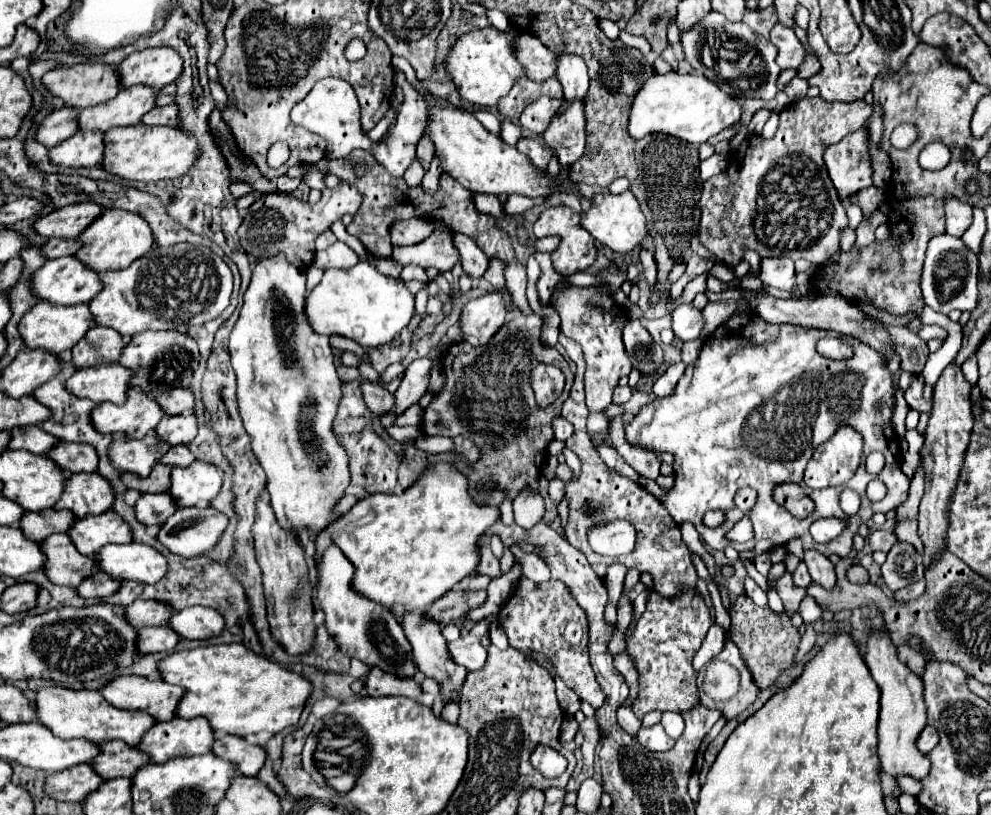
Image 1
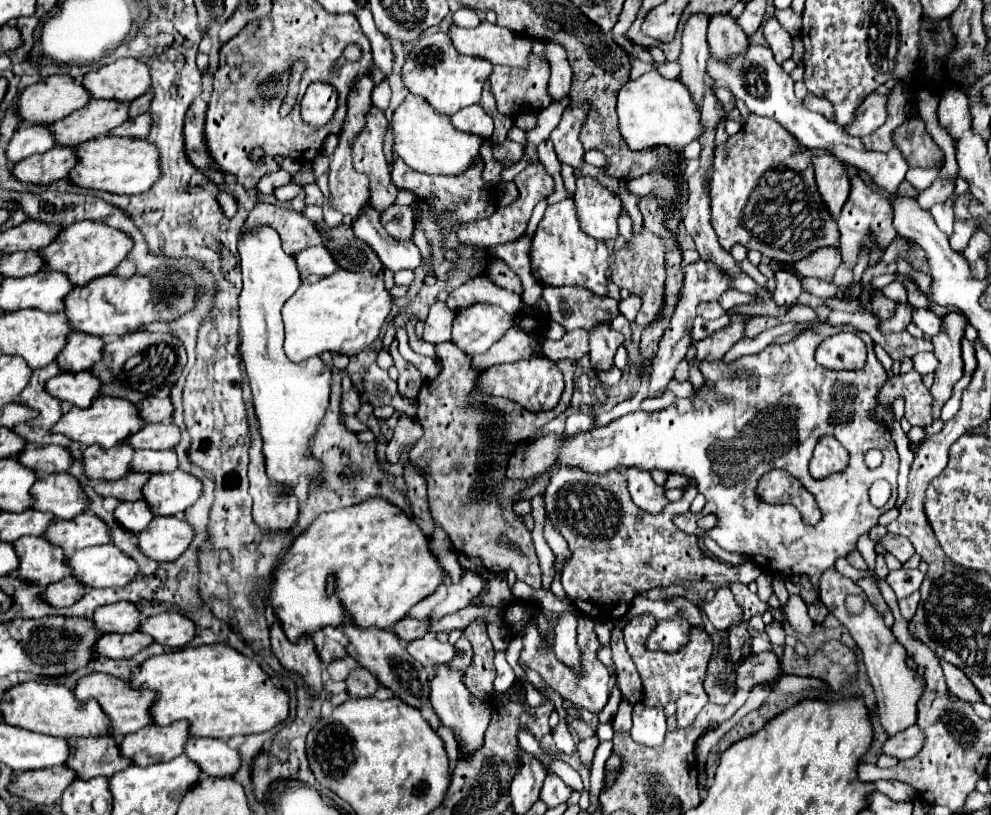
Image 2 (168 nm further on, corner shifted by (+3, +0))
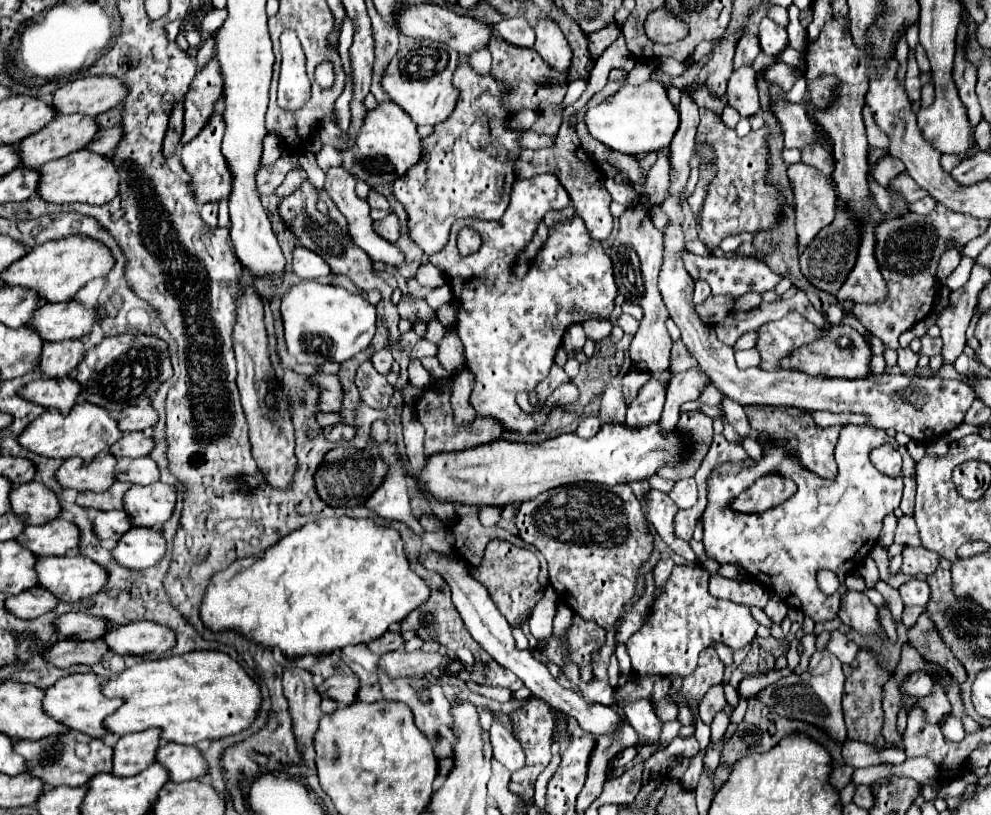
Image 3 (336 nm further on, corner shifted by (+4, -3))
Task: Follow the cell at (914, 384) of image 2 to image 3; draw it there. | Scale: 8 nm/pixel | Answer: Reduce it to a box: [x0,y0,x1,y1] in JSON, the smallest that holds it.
[659,88,975,444]

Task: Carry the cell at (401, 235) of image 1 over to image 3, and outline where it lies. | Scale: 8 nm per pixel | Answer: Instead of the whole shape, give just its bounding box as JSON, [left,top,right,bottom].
[375,214,401,242]

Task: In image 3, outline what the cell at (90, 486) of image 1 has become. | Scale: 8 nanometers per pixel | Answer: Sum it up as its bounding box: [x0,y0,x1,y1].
[11,482,61,526]

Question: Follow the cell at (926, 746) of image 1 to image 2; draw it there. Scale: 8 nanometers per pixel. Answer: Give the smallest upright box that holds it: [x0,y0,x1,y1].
[882,725,924,761]

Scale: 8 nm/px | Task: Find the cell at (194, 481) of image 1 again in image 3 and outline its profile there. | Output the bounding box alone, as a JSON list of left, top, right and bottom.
[125,482,177,528]

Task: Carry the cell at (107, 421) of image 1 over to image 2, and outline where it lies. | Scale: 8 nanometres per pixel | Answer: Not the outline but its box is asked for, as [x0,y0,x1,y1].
[50,395,142,449]

